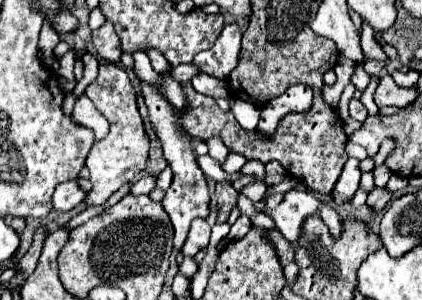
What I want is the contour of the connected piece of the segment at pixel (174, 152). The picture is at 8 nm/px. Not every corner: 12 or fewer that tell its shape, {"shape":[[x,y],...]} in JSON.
{"shape":[[141,91],[173,169],[163,207],[185,245],[193,219],[207,219],[209,189],[169,101]]}

